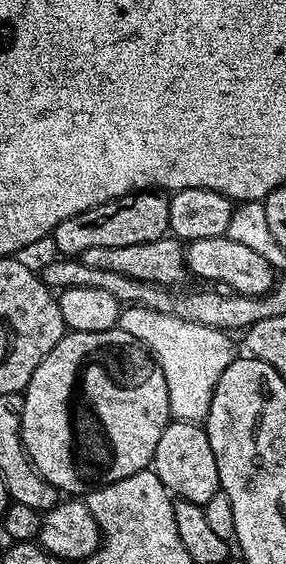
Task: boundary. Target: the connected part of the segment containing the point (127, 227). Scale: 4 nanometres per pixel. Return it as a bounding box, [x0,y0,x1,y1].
[55,191,169,258]

